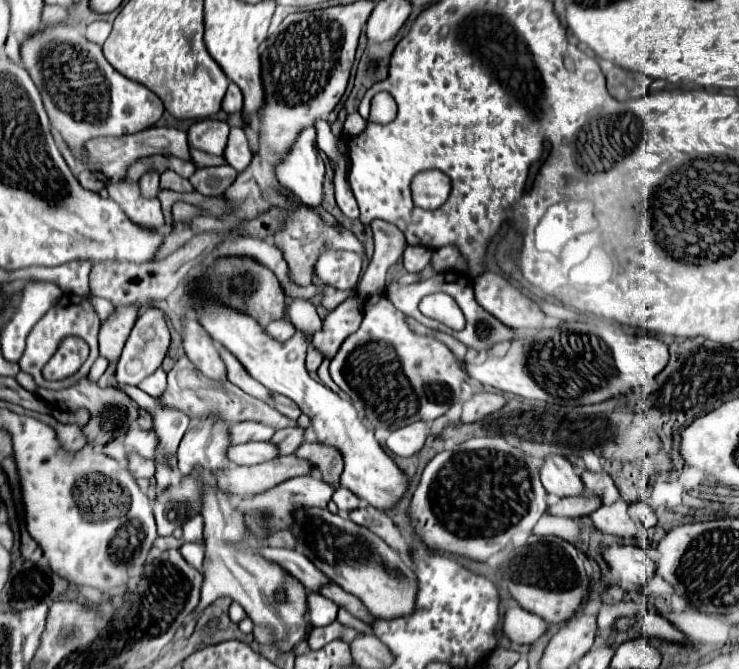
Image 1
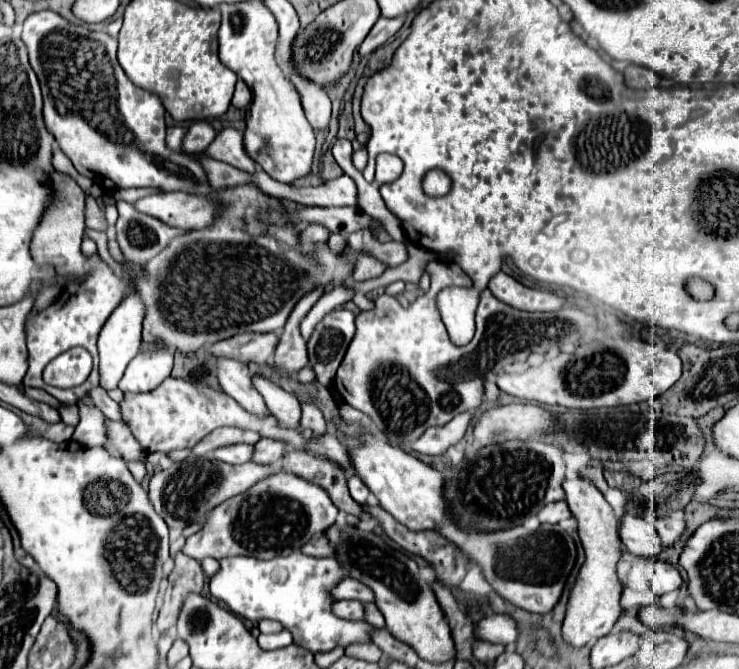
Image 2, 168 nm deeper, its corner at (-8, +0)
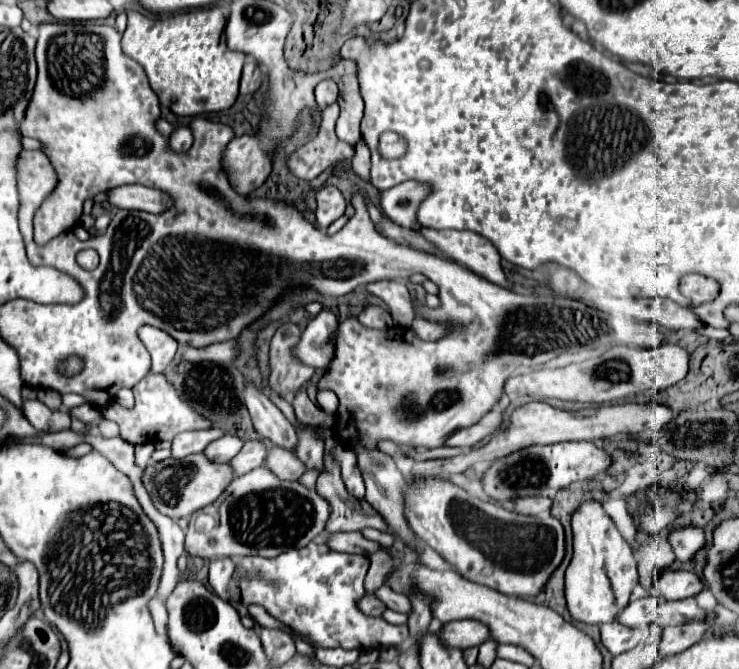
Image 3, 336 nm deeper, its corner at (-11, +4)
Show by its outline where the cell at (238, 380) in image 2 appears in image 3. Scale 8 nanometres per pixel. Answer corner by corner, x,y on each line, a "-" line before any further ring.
246,382
244,396
246,396
246,406
250,410
256,432
262,438
268,438
272,444
286,448
294,454
294,450
296,450
296,430
284,418
284,414
278,410
278,406
272,404
270,398
264,396
250,382

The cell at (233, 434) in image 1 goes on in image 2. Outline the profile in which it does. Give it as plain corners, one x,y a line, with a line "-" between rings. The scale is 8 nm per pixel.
219,428
215,432
209,434
209,438
203,438
195,448
193,454
209,454
217,448
229,446
229,444
237,444
237,442
245,442
245,444
257,444
261,440
261,436
257,432
251,430
241,430
241,428

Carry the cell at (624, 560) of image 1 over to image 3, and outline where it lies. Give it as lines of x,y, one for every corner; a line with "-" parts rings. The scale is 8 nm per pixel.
664,570
658,580
658,590
666,600
684,600
700,594
702,580
686,570

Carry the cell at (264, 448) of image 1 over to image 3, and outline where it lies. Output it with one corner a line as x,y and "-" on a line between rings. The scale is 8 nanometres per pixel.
226,434
224,438
218,438
216,442
210,442
204,450
204,454
208,454
208,458
212,458
212,462
230,462
242,448
242,440
236,436

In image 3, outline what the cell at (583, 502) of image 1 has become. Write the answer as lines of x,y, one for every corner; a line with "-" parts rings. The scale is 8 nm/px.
528,496
528,498
518,498
512,506
514,512
518,514
530,514
530,516
536,516
540,512
548,512
552,506
552,502
544,496

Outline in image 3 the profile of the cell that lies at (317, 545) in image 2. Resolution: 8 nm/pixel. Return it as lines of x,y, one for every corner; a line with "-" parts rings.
340,532
340,534
334,534
334,536
330,536
326,540
326,546
330,546
332,550
338,550
338,552
362,554
362,556
370,556
370,554
374,554
380,548
378,542
366,540
360,532

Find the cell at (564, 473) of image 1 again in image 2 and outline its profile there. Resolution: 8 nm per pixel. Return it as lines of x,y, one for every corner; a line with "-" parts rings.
585,476
565,478
563,492
569,508
573,510
573,516
579,522
579,536
587,554
587,560
579,570
579,578
575,582
575,588
571,590
571,598
567,604
567,616
563,622
563,640
573,648
583,648
587,644
593,644
593,640
607,636
621,614
619,598
623,586
617,578
617,560
621,556
617,536
617,516
613,514
611,506
597,490
597,486

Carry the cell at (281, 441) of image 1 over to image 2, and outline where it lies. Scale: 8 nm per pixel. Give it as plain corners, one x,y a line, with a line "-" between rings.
261,438
255,444
255,454
253,454
253,462
259,464
275,464
283,458
287,450
287,442
283,440
271,440
271,438

